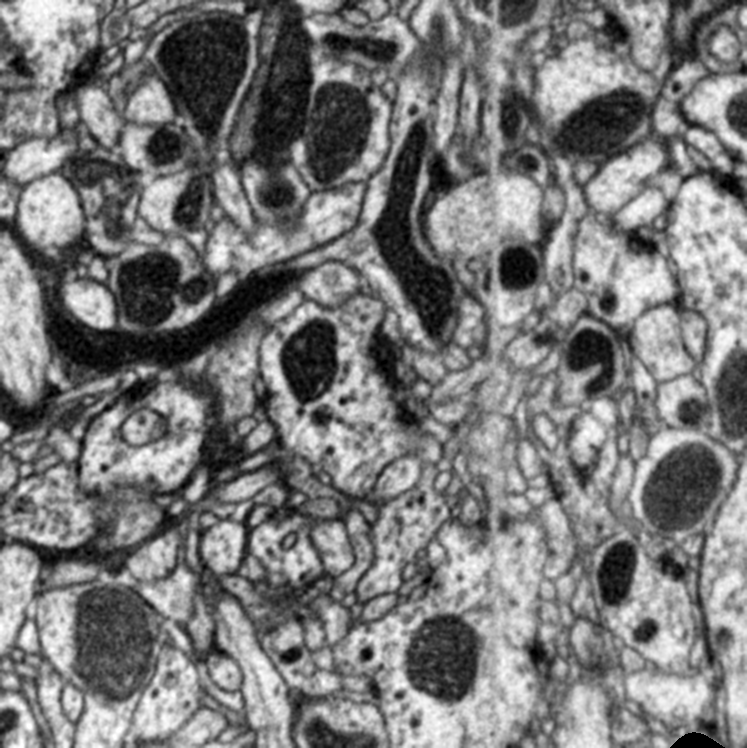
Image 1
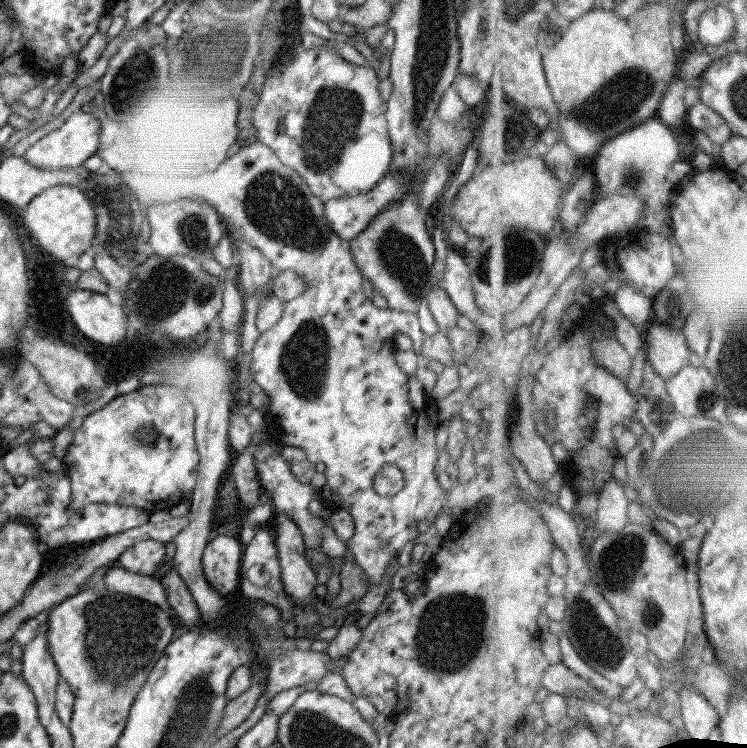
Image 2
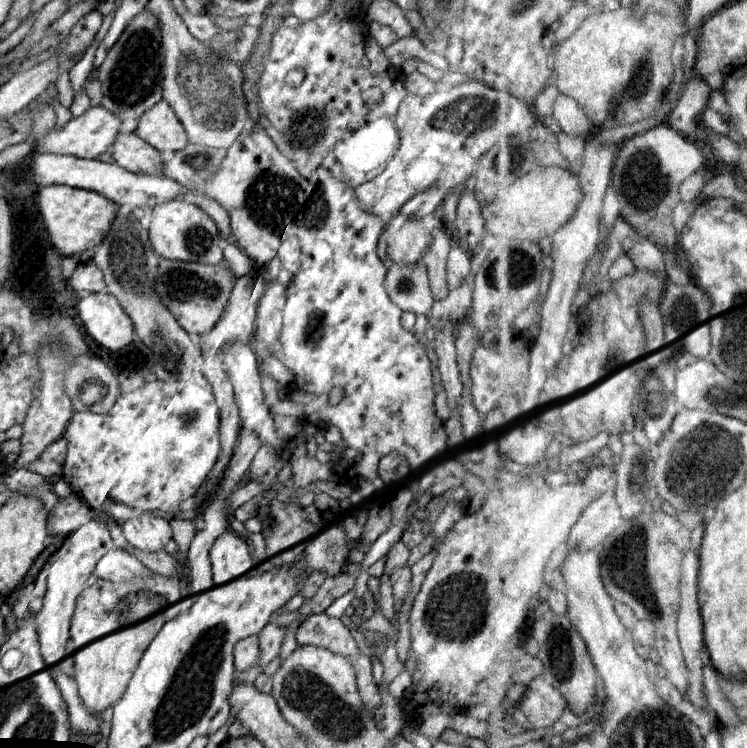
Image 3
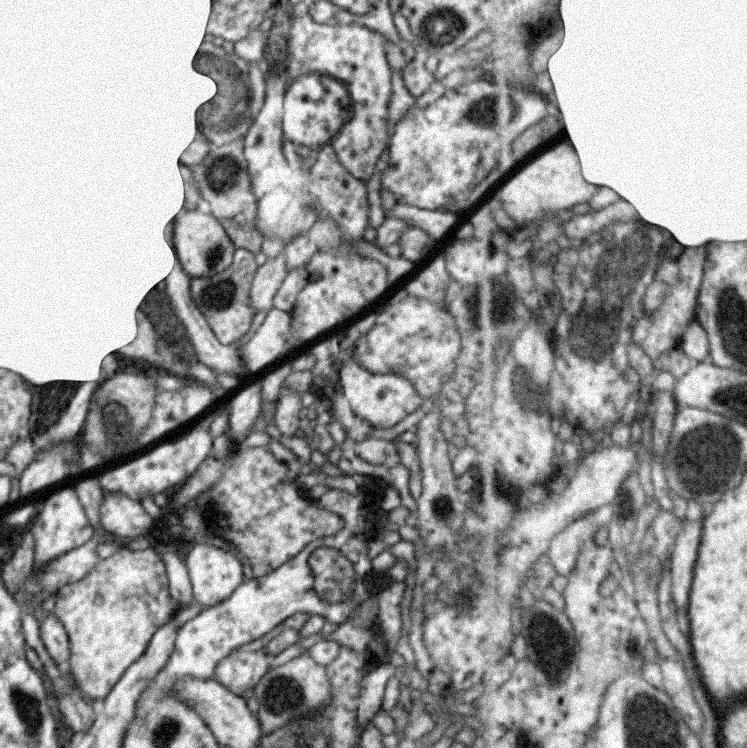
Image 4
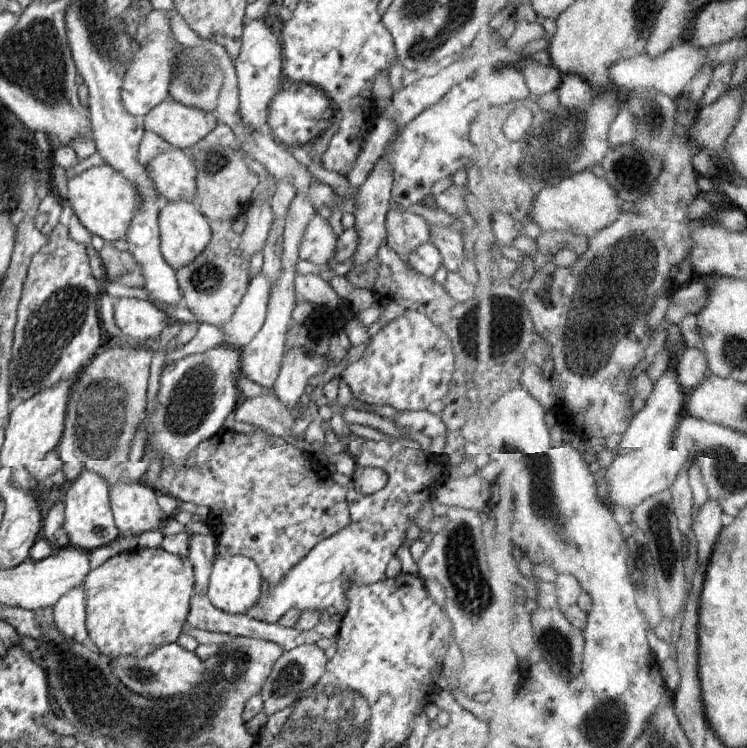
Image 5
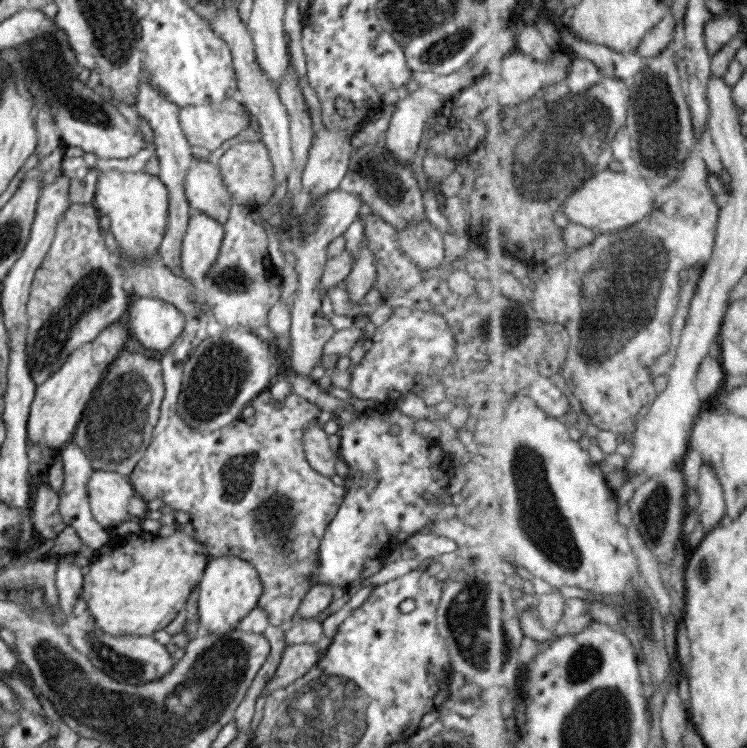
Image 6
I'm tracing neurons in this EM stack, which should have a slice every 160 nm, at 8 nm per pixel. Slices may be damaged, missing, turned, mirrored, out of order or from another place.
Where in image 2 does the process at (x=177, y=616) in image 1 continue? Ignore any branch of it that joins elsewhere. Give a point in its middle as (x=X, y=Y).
(x=147, y=588)

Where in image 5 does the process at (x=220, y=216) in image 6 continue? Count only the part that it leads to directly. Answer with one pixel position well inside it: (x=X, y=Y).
(x=176, y=177)

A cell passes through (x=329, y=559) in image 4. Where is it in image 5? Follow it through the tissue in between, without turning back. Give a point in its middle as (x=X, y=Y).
(x=392, y=638)

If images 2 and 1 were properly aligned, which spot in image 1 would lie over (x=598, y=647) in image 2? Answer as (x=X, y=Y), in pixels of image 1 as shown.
(x=595, y=659)

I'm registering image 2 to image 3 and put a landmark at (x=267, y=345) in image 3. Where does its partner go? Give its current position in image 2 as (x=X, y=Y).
(x=255, y=359)

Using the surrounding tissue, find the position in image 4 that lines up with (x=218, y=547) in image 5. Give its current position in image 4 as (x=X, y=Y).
(x=201, y=549)

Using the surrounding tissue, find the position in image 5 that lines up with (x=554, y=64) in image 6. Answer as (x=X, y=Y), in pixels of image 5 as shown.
(x=543, y=64)

